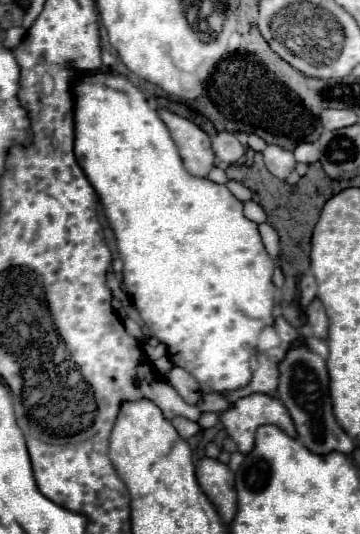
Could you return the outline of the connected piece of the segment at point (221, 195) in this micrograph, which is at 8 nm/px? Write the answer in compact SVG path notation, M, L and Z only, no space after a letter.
M100 70L96 74L84 76L82 80L78 80L74 84L74 98L76 98L76 106L74 106L74 132L76 132L76 140L74 140L74 154L76 160L80 164L80 168L84 170L86 178L90 180L90 184L94 186L96 194L100 196L100 204L104 208L104 214L108 218L108 224L114 230L116 242L118 242L118 256L124 262L122 268L122 278L124 278L124 290L126 294L132 298L134 308L138 310L140 318L144 320L144 324L148 326L150 334L166 344L170 360L174 362L174 366L184 368L186 372L190 372L198 386L200 392L208 394L208 392L232 392L238 388L244 388L250 384L252 378L252 360L256 356L256 342L260 332L266 326L274 324L274 306L276 306L276 286L272 282L272 272L274 272L274 260L266 254L260 232L258 232L258 224L248 220L242 212L242 202L238 198L232 196L232 192L224 186L224 184L216 184L208 178L196 178L192 174L188 174L186 178L186 168L182 166L180 154L170 138L170 132L166 128L166 124L160 120L160 116L148 106L144 94L122 74L112 74L108 70Z

